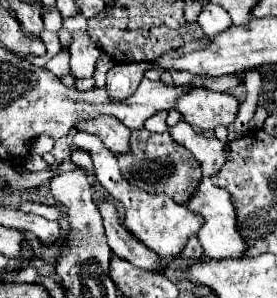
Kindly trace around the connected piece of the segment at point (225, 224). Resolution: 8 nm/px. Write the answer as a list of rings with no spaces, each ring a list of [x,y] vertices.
[[[203,178],[201,184],[199,184],[199,188],[197,188],[197,192],[189,198],[187,206],[189,206],[191,212],[197,212],[205,220],[205,224],[201,226],[201,232],[197,232],[197,238],[201,242],[203,252],[205,252],[207,258],[219,260],[219,258],[239,258],[239,256],[243,256],[247,244],[243,242],[243,238],[237,232],[235,210],[233,210],[229,192],[213,186],[211,178]]]

